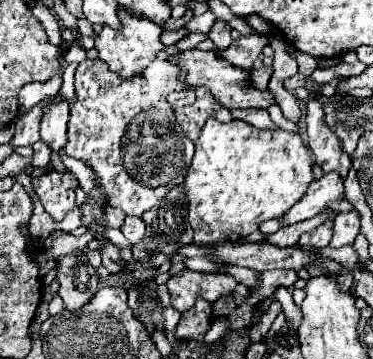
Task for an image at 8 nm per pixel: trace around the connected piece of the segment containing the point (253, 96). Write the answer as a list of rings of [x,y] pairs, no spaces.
[[[191,49],[191,51],[183,51],[177,57],[169,57],[169,61],[177,63],[181,69],[187,71],[185,83],[189,87],[199,87],[205,85],[213,97],[227,109],[249,109],[249,107],[259,107],[259,109],[267,109],[269,105],[275,103],[275,97],[269,91],[261,91],[255,89],[251,85],[251,73],[247,69],[239,69],[235,65],[231,65],[229,61],[225,61],[219,53],[215,51],[199,51],[199,49]]]

